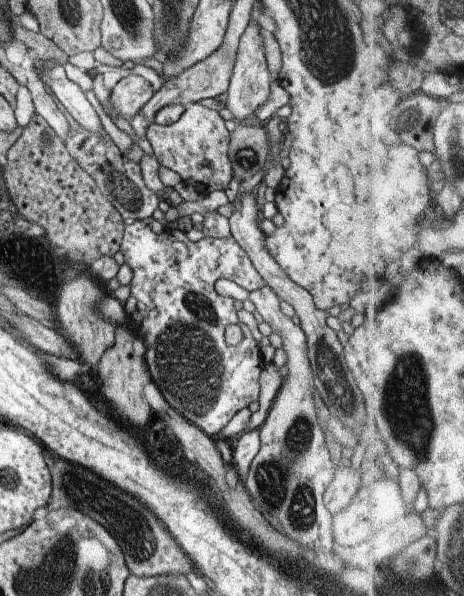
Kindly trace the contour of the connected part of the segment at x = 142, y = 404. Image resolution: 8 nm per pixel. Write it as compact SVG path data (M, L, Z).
M116 325L116 343L112 348L107 349L101 357L95 376L102 397L111 405L111 410L118 413L117 420L128 422L129 426L137 430L146 428L147 423L152 418L151 408L144 396L144 384L150 382L149 373L146 372L146 364L142 364L140 356L132 354L132 342L134 342L134 332L130 332L124 326Z

